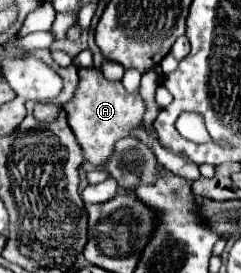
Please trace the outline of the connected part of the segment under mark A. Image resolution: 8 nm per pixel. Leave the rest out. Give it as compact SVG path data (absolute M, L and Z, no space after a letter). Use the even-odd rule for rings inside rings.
M85 67L79 69L79 85L73 99L63 109L77 143L85 151L85 161L97 167L109 161L119 139L129 137L131 131L141 125L145 115L145 99L139 93L127 93L121 81L109 81L99 69Z

